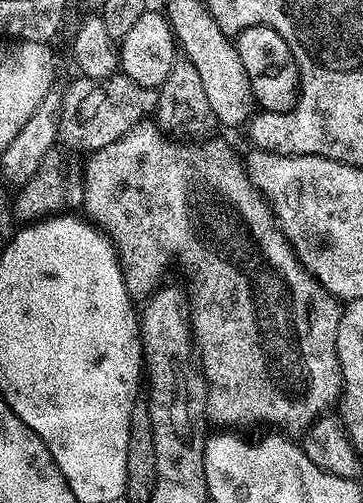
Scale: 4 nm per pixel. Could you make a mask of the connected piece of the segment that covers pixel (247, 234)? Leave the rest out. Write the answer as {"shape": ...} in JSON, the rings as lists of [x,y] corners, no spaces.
{"shape":[[[143,122],[136,125],[130,133],[124,137],[123,140],[117,140],[112,142],[108,146],[104,146],[98,152],[89,153],[88,159],[84,164],[85,171],[85,188],[83,190],[83,200],[84,212],[87,217],[93,223],[97,224],[102,230],[110,237],[110,241],[114,243],[114,251],[118,253],[118,265],[122,267],[122,277],[126,279],[126,289],[131,294],[131,297],[141,298],[149,297],[150,293],[154,291],[155,288],[159,287],[160,281],[163,279],[162,271],[166,268],[166,256],[176,256],[178,259],[183,260],[184,263],[190,267],[190,284],[189,287],[192,289],[192,327],[194,330],[194,338],[196,341],[197,351],[200,353],[200,367],[205,375],[206,383],[209,385],[208,391],[206,393],[206,415],[211,421],[214,420],[218,423],[218,426],[238,426],[234,424],[252,424],[256,420],[260,420],[264,424],[275,424],[275,429],[281,430],[286,434],[301,434],[318,419],[319,416],[327,415],[331,411],[330,408],[339,403],[342,394],[342,371],[340,370],[340,362],[338,361],[338,355],[336,354],[336,330],[340,326],[340,318],[342,317],[343,305],[339,301],[335,300],[329,292],[323,291],[316,280],[312,279],[309,272],[298,263],[297,256],[294,255],[294,250],[291,248],[288,241],[286,241],[285,234],[282,233],[281,228],[276,225],[276,221],[273,217],[273,213],[270,210],[269,205],[263,200],[262,195],[249,180],[246,175],[243,163],[234,157],[234,152],[230,148],[225,148],[222,144],[206,144],[203,146],[200,152],[188,152],[186,149],[182,148],[181,143],[173,142],[171,139],[162,135],[162,132],[150,122]]]}

